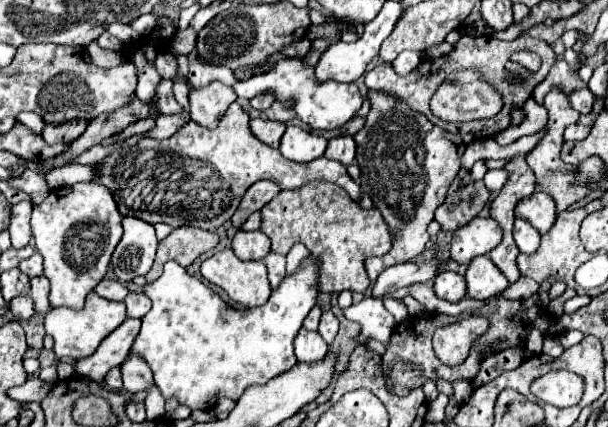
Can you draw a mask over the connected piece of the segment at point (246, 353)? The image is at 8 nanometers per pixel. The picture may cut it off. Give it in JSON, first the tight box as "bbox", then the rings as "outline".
{"bbox":[130,256,318,410],"outline":[[[310,256],[308,260],[304,260],[302,268],[296,274],[284,278],[282,286],[272,292],[270,300],[264,306],[234,310],[204,282],[190,276],[186,268],[182,268],[174,260],[168,260],[164,264],[162,276],[144,286],[144,294],[152,300],[152,308],[142,318],[142,330],[136,336],[130,354],[136,354],[148,362],[164,400],[176,396],[176,400],[190,410],[212,410],[218,396],[238,400],[246,388],[266,384],[270,378],[284,374],[286,370],[290,370],[290,366],[298,364],[292,342],[302,326],[302,320],[316,304],[316,268],[318,262],[314,256]]]}

